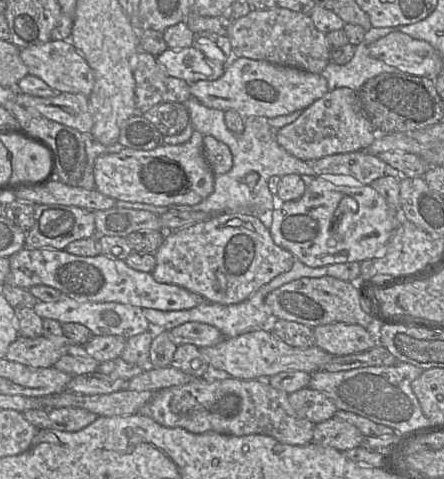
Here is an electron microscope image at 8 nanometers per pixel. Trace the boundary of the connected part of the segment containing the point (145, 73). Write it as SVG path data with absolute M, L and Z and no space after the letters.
M139 50L133 61L135 103L137 113L166 102L185 103L191 98L190 84L170 76L157 57Z

